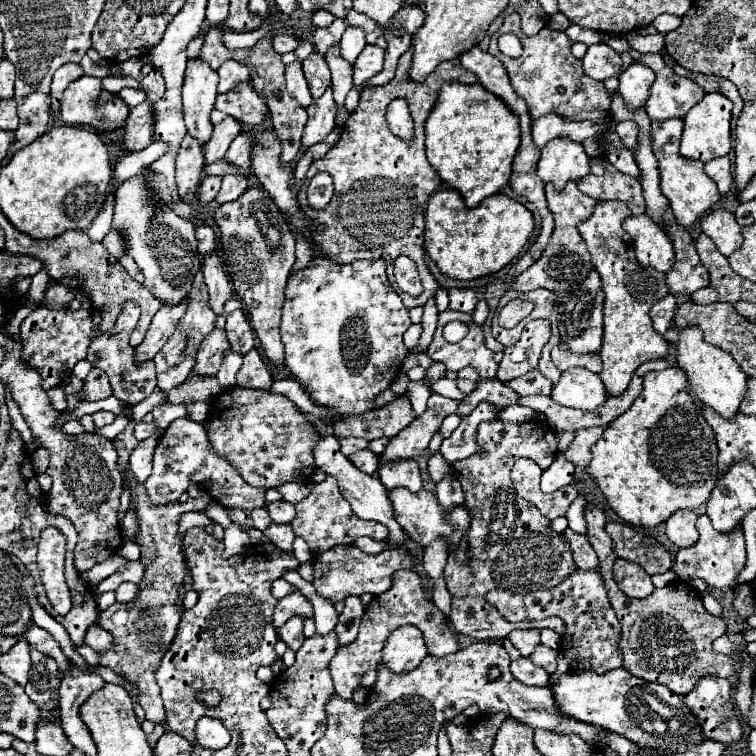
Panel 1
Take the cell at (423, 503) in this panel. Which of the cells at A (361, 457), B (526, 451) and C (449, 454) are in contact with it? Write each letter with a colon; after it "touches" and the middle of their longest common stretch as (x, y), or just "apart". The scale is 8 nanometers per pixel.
A: apart
B: touches (467, 530)
C: apart

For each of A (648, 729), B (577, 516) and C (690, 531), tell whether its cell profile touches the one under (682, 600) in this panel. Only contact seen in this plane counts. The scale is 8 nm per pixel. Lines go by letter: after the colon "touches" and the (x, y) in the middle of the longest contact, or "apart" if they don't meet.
A: touches (652, 682)
B: touches (584, 519)
C: apart

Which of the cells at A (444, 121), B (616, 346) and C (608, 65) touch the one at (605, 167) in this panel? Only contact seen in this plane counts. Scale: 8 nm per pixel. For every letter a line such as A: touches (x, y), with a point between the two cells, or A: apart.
A: apart
B: touches (620, 200)
C: apart

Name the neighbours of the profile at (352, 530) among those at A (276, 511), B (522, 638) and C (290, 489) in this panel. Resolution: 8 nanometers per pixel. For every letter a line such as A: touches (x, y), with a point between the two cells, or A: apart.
A: touches (295, 514)
B: apart
C: touches (307, 496)

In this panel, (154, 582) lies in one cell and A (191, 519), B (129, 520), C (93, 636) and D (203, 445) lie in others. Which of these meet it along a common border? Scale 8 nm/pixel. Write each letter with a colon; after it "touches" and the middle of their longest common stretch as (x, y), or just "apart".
A: touches (181, 516)
B: touches (137, 521)
C: touches (109, 633)
D: touches (153, 502)

